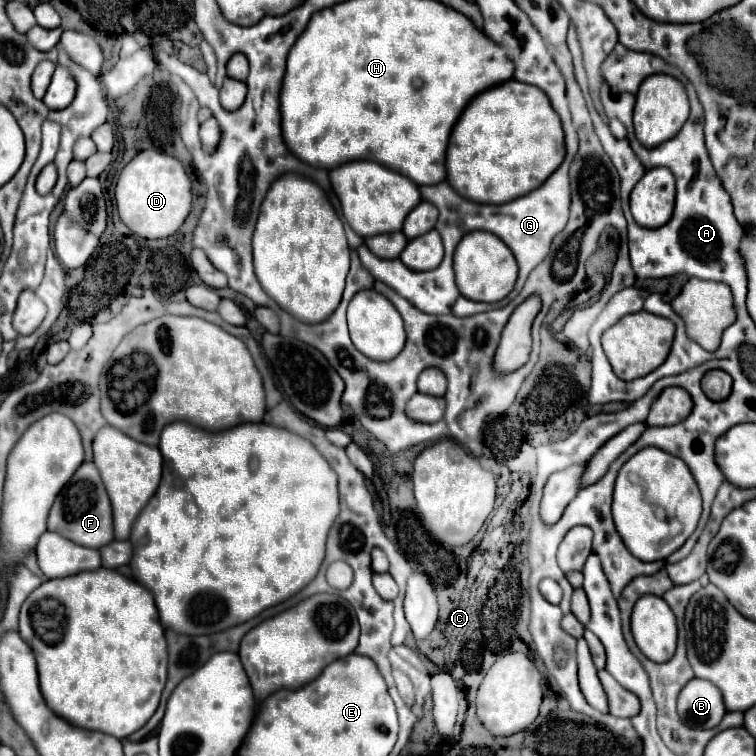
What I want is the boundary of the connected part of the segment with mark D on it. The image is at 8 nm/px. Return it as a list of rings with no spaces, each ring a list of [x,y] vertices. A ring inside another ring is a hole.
[[[156,149],[140,151],[120,173],[116,183],[116,205],[122,223],[144,239],[162,239],[178,231],[192,207],[190,177],[184,165]]]

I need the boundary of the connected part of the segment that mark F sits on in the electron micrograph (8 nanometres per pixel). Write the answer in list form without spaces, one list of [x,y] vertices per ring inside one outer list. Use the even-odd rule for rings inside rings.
[[[82,463],[72,479],[64,485],[64,489],[58,493],[50,515],[48,515],[48,531],[54,531],[82,547],[100,549],[102,545],[108,545],[114,539],[112,529],[112,509],[106,495],[106,489],[102,485],[100,473],[94,467],[94,463]]]

